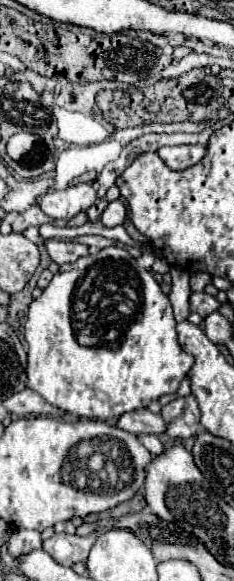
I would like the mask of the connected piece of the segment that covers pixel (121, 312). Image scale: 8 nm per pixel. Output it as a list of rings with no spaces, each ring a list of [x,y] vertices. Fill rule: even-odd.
[[[106,247],[96,255],[62,265],[44,293],[32,301],[24,339],[28,343],[28,387],[38,391],[48,403],[66,409],[68,415],[86,419],[110,419],[148,407],[160,395],[176,393],[180,381],[194,365],[194,357],[178,345],[176,319],[168,297],[152,273],[142,269],[122,247]]]

